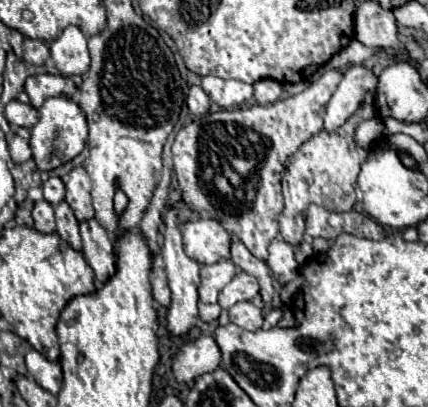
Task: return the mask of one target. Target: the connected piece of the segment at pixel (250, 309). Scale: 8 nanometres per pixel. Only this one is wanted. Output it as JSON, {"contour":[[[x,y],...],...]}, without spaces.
{"contour":[[[241,301],[239,305],[233,305],[229,309],[229,319],[231,319],[231,323],[235,323],[247,331],[255,331],[263,325],[261,309],[249,301]]]}

